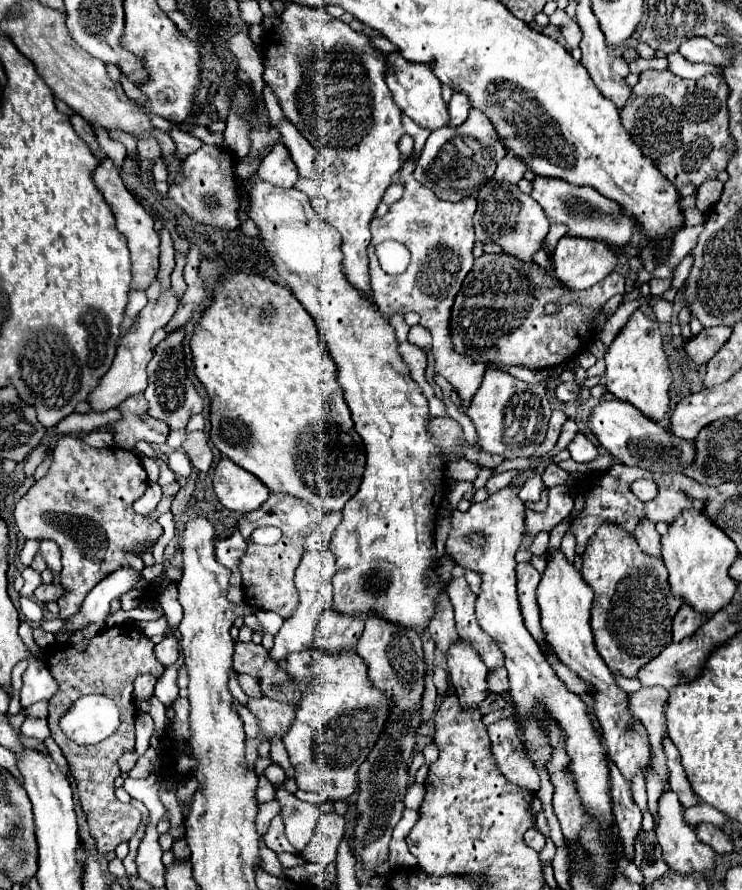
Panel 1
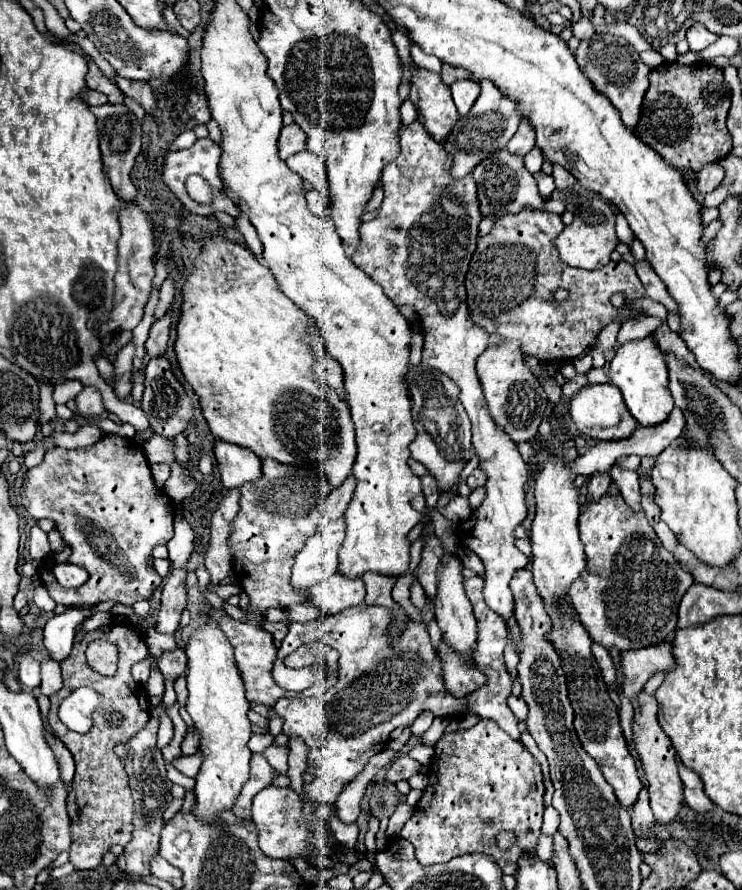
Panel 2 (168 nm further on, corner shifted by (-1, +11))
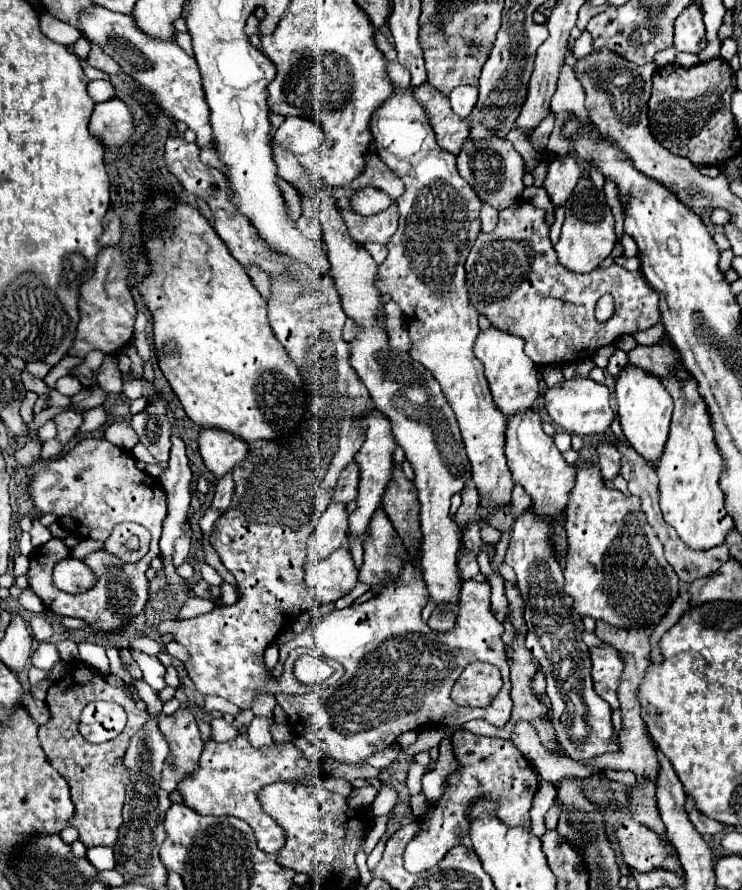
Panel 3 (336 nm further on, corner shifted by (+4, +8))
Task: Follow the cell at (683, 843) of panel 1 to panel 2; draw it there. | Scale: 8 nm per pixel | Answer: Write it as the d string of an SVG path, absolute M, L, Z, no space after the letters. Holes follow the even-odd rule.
M643 690L637 694L637 708L633 714L633 742L637 756L641 760L645 780L649 784L649 802L651 810L655 814L657 824L669 824L671 820L677 818L677 812L683 808L683 782L677 772L677 758L675 758L675 748L671 740L663 734L659 722L657 722L657 702L653 696L645 694Z

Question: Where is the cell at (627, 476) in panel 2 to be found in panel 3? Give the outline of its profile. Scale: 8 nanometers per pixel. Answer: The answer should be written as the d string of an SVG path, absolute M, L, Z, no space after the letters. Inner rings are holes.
M602 443L598 445L598 457L600 457L600 471L604 481L612 481L620 475L620 453L614 445Z

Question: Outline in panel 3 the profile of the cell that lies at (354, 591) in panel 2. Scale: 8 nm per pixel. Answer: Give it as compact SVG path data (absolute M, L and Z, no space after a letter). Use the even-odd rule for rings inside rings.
M348 547L336 549L330 557L306 567L306 583L314 589L338 589L350 593L358 583L358 569Z

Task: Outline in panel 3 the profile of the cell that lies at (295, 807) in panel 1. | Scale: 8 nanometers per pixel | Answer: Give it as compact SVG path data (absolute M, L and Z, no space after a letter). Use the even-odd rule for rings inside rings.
M254 717L248 725L248 741L254 743L254 747L274 747L274 739L270 735L270 719Z

